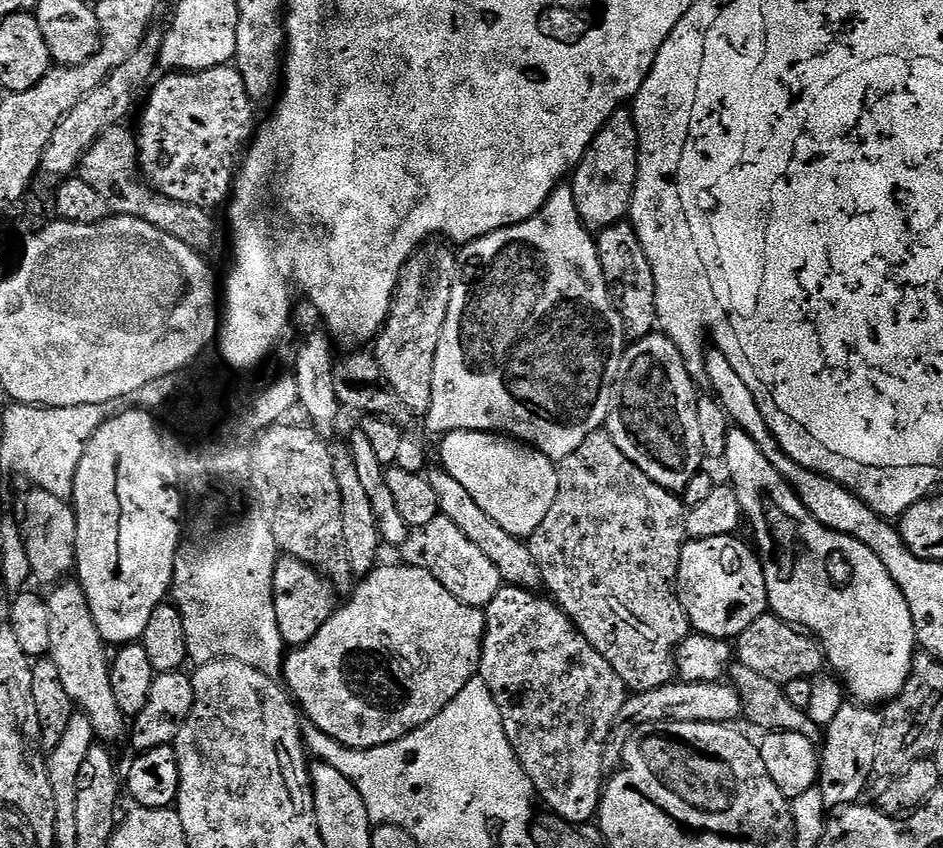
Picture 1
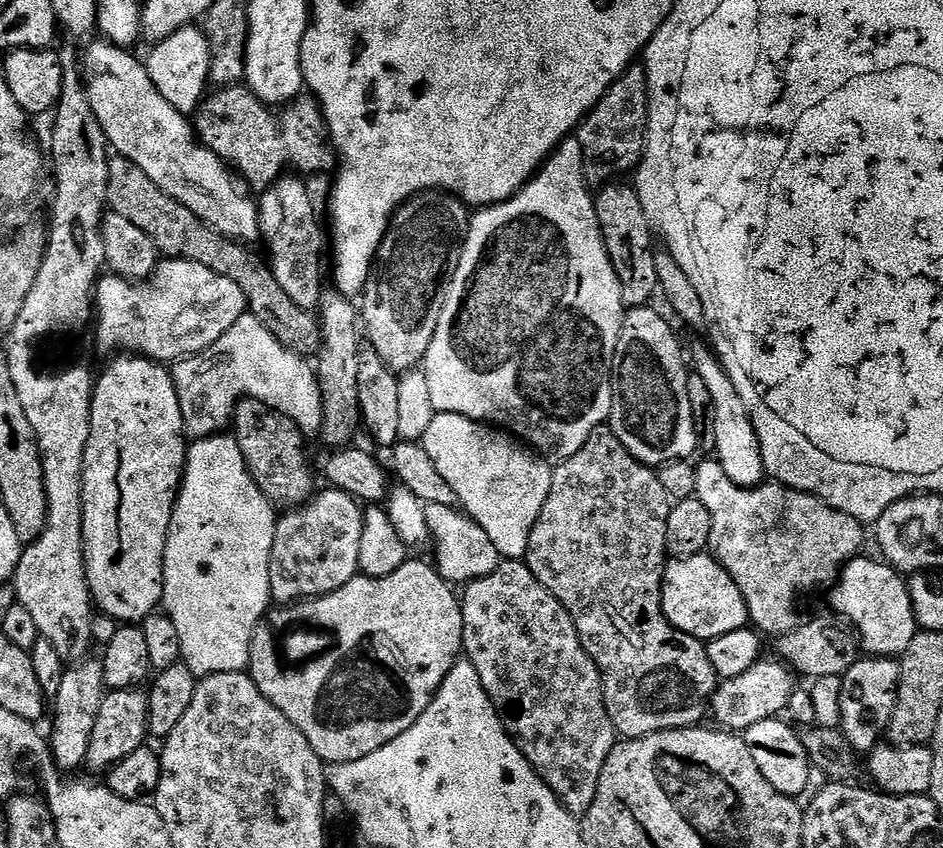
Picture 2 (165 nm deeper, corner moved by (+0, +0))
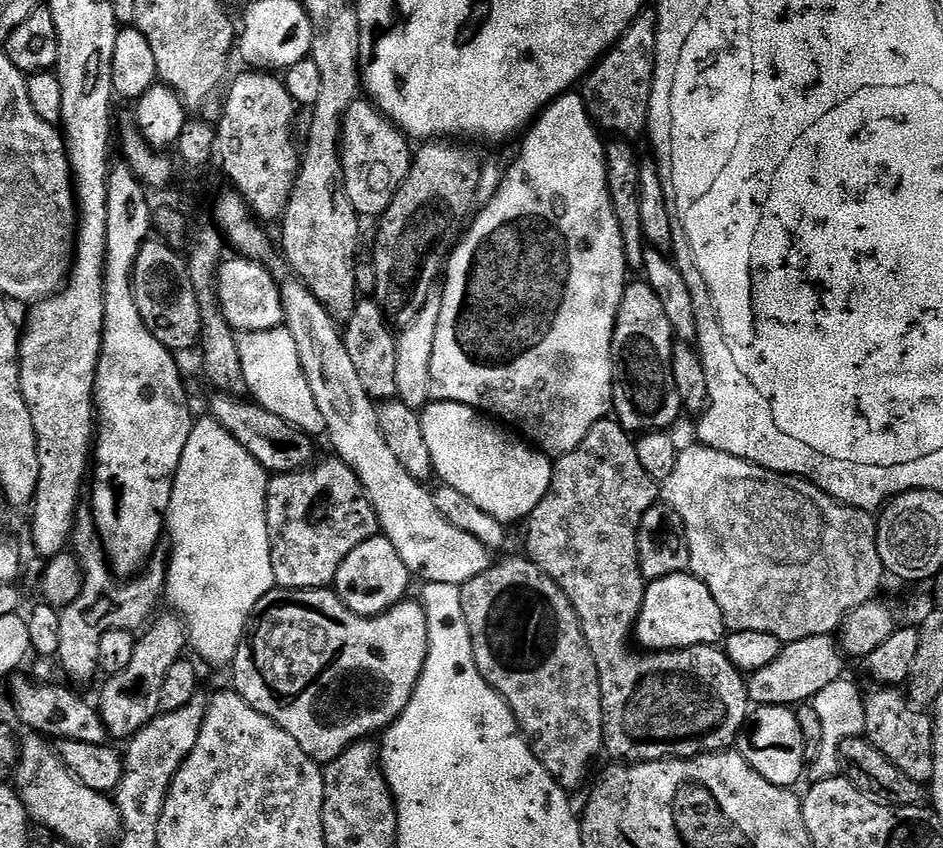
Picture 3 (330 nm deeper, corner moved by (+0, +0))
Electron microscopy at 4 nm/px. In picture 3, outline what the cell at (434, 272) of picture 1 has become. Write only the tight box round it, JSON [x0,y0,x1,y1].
[372,142,482,329]

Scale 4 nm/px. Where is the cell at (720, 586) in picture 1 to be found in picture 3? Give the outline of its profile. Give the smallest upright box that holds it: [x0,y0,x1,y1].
[634,572,726,652]

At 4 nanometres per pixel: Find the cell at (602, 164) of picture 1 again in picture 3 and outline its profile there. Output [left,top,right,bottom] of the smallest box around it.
[582,12,656,142]

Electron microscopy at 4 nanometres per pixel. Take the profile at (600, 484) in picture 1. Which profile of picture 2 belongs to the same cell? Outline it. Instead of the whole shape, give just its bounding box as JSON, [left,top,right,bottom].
[526,426,718,740]

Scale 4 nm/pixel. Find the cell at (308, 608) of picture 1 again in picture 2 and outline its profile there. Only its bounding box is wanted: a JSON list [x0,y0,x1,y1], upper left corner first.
[269,487,365,605]

